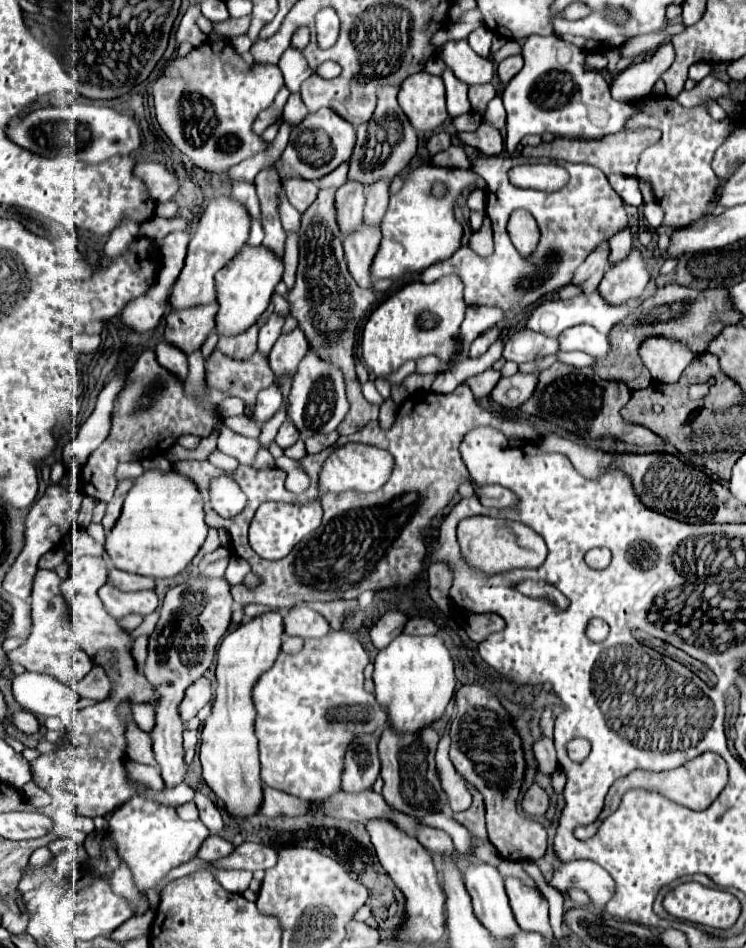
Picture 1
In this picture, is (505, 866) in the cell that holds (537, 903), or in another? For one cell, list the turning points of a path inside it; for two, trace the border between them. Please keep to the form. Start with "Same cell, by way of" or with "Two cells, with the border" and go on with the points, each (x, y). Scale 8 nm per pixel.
Two cells, with the border (504, 878), (509, 876), (516, 876), (518, 879), (523, 880), (525, 884), (537, 888)

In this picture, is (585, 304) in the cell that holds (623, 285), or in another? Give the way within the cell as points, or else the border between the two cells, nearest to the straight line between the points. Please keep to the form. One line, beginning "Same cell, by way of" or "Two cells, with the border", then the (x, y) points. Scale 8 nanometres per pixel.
Two cells, with the border (598, 290), (600, 295), (603, 295), (604, 299), (607, 299), (610, 303), (625, 303), (627, 300), (643, 295), (651, 279)

